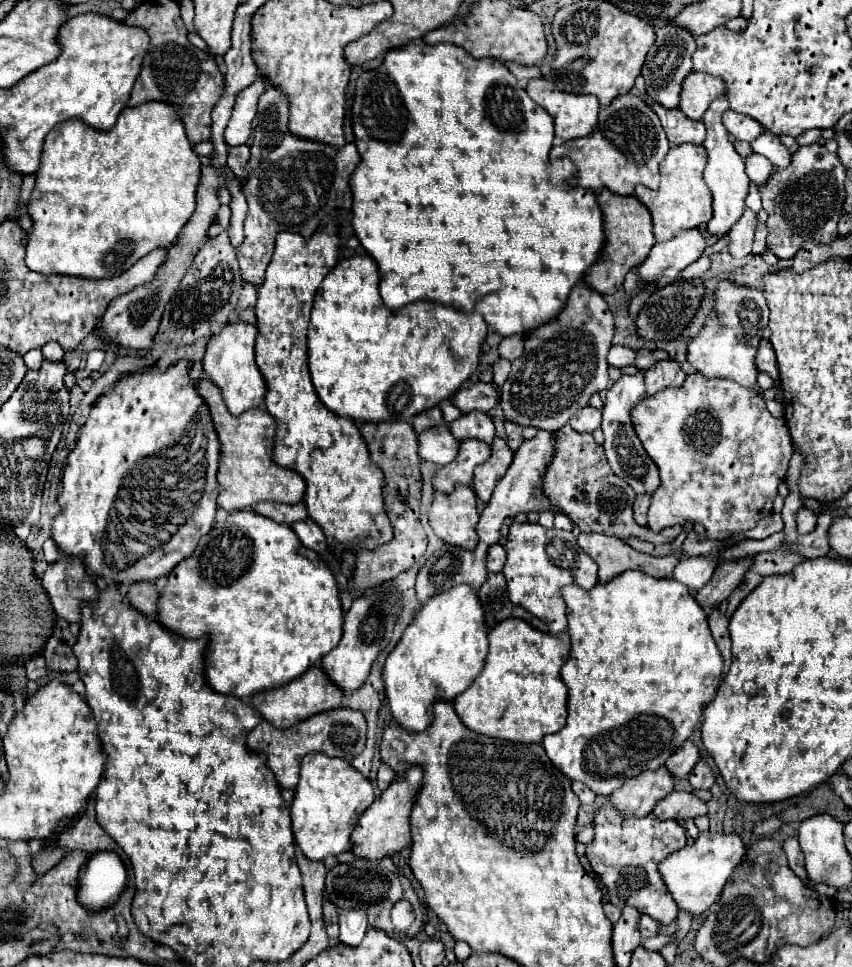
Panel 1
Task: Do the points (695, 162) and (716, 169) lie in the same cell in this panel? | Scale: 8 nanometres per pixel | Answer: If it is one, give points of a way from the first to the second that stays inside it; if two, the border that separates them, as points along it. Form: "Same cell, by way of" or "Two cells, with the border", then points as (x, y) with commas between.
Two cells, with the border (703, 144), (708, 156), (703, 176), (713, 195), (713, 217), (708, 223)

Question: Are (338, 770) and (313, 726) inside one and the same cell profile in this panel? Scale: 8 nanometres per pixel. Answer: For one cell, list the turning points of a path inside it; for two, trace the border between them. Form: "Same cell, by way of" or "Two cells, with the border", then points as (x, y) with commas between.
Two cells, with the border (295, 790), (299, 781), (302, 759), (308, 753), (325, 752), (328, 757), (340, 758), (351, 763)

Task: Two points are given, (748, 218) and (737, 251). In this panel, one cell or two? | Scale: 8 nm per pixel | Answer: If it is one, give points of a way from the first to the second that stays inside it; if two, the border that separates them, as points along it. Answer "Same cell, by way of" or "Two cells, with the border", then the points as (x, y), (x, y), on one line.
Same cell, by way of (739, 235)

